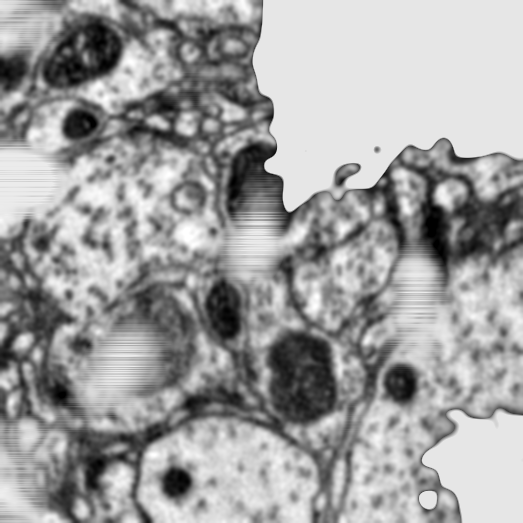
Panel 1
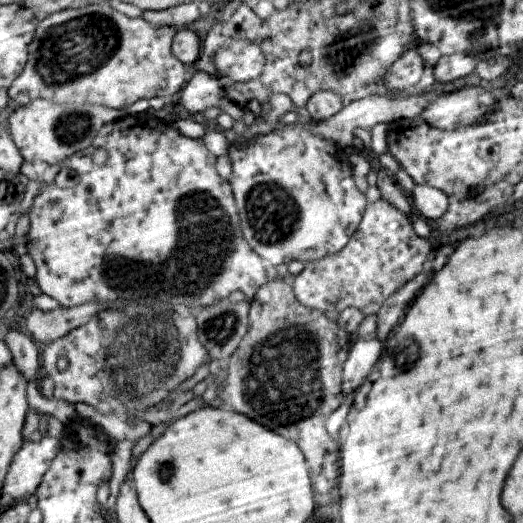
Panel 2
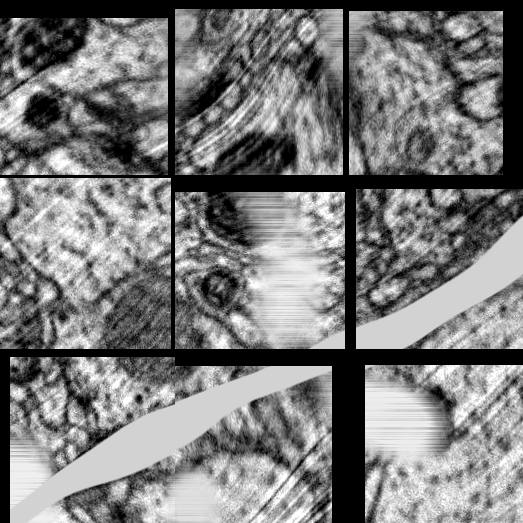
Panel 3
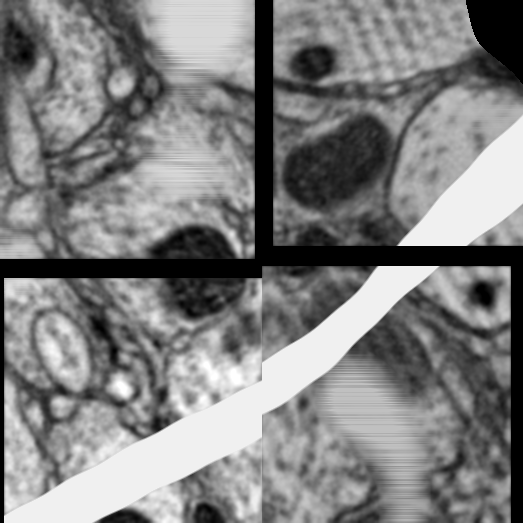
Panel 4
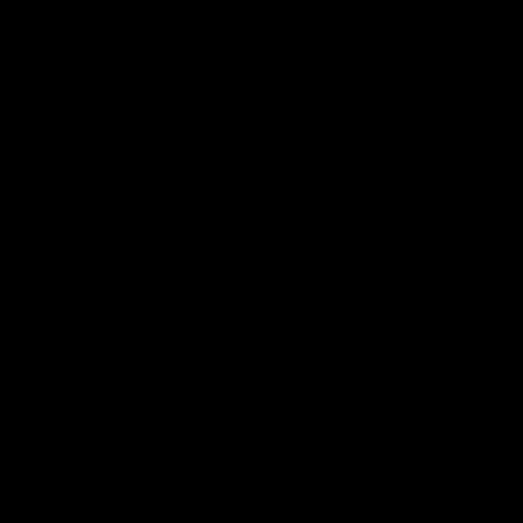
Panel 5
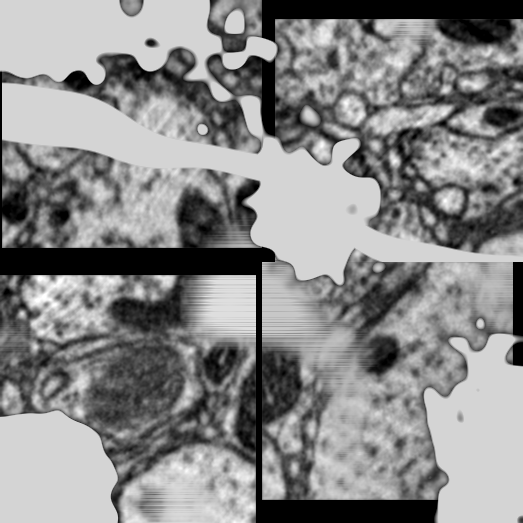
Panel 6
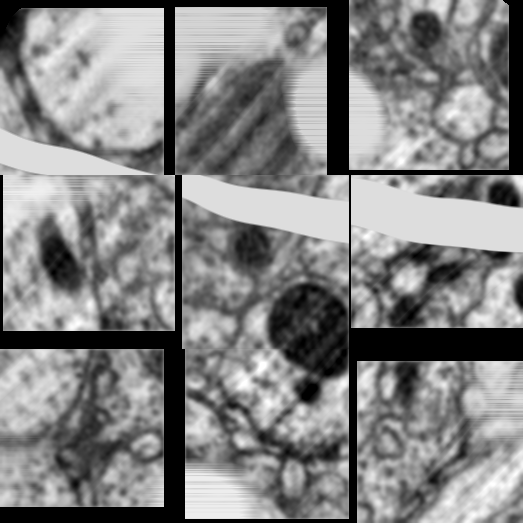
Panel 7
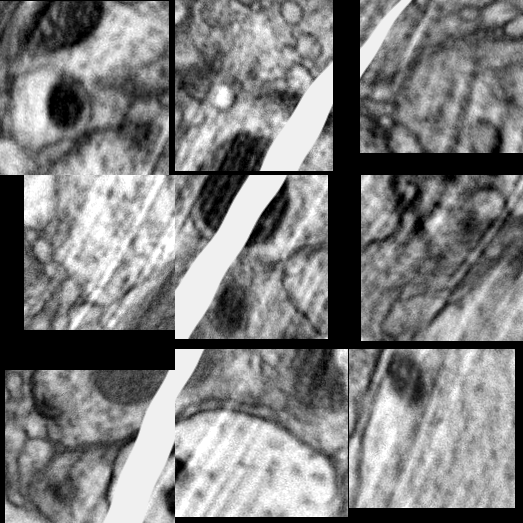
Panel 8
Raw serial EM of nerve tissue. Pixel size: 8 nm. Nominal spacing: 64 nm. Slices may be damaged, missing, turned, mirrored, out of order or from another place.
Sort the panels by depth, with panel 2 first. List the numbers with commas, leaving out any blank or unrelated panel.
2, 6, 4, 1, 8, 3, 7

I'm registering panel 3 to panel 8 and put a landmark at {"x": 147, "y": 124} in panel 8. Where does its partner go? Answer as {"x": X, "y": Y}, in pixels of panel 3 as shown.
{"x": 131, "y": 133}

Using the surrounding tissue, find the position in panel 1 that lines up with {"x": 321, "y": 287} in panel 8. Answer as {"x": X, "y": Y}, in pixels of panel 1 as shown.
{"x": 332, "y": 295}

